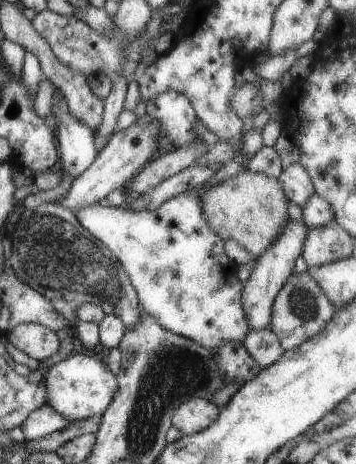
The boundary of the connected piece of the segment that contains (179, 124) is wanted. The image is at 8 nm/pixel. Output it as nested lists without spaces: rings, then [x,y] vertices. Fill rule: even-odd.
[[[166,90],[146,101],[144,114],[160,124],[160,153],[179,148],[198,138],[192,131],[195,111],[183,93]]]

